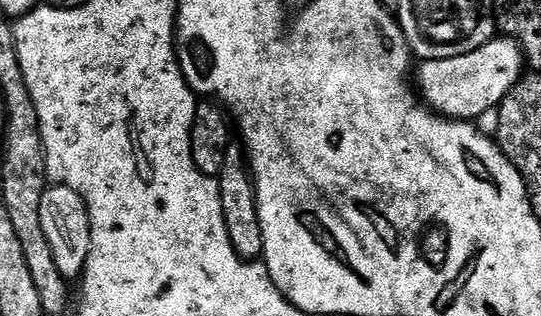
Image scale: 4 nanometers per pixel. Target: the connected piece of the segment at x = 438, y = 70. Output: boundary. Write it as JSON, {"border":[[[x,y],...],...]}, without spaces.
{"border":[[[495,36],[484,46],[476,50],[464,49],[463,53],[457,56],[449,56],[445,60],[426,60],[423,67],[417,70],[417,90],[422,101],[436,114],[442,114],[445,118],[457,118],[461,122],[478,120],[481,112],[489,112],[496,109],[503,97],[516,86],[525,73],[525,55],[522,46],[514,38],[506,36]]]}

